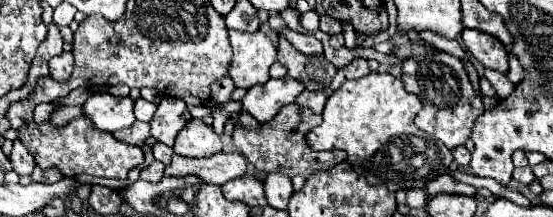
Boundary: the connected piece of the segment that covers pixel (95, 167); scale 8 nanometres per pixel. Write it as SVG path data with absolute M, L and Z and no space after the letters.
M75 118L67 126L53 126L49 120L43 124L27 122L19 128L19 140L23 146L33 154L39 168L59 168L67 178L73 178L77 174L91 174L99 178L115 178L125 180L129 170L135 166L141 166L145 156L143 150L137 146L127 146L113 138L113 134L103 134L101 130L95 130L91 124L91 118Z

